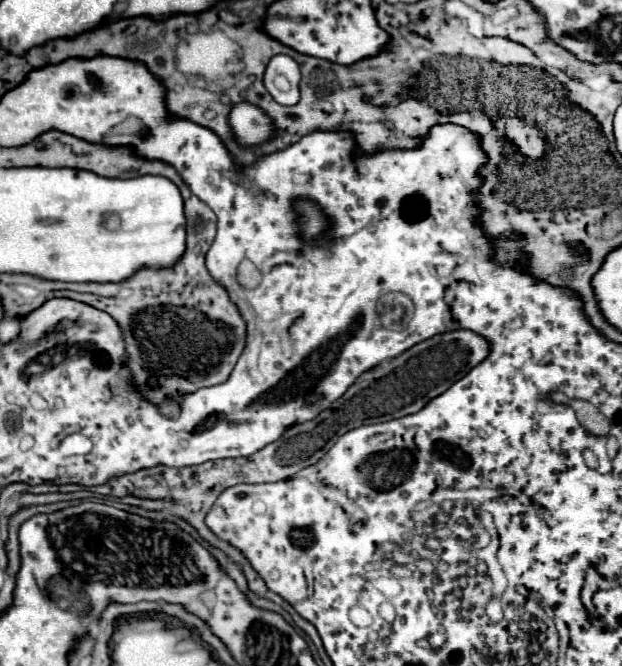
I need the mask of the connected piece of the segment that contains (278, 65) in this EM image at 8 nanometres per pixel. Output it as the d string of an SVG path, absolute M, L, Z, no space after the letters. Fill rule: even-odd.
M275 56L265 72L265 88L275 98L275 102L293 106L299 102L299 66L289 56Z

